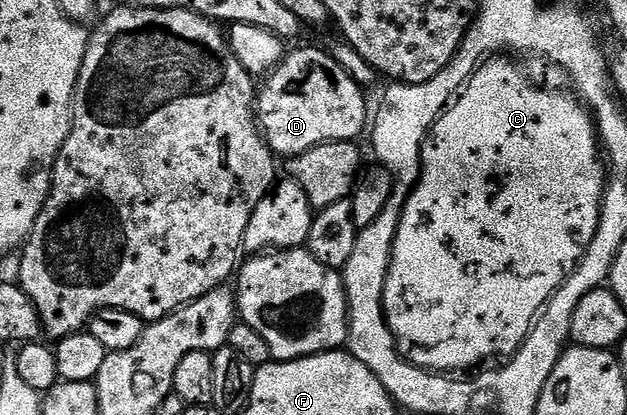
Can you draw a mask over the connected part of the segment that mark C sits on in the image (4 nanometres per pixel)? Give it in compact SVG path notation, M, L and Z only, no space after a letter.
M497 55L485 61L484 64L481 65L480 70L468 80L468 84L464 86L459 96L457 96L452 104L440 114L440 117L436 120L436 124L432 126L431 131L428 133L428 137L424 140L424 150L420 152L420 182L417 183L415 189L413 189L411 195L409 195L406 207L402 211L402 219L398 223L398 235L394 239L392 262L388 268L386 287L384 288L384 314L386 315L390 331L396 339L396 346L400 349L400 353L407 361L418 366L419 369L426 369L429 371L468 369L471 365L480 365L483 361L490 360L491 357L507 359L511 357L513 353L517 353L522 347L524 340L528 337L528 332L530 332L533 325L535 325L536 318L540 316L549 299L558 291L558 287L562 287L564 280L566 280L566 278L568 278L568 276L580 265L580 261L586 255L586 251L590 247L590 243L598 231L600 204L604 198L604 186L606 184L606 165L602 160L602 149L598 144L598 134L592 120L592 114L588 112L587 108L585 108L571 92L568 92L569 94L551 93L548 89L532 89L531 83L524 78L523 71L520 70L514 62L508 60L512 59L504 55Z

